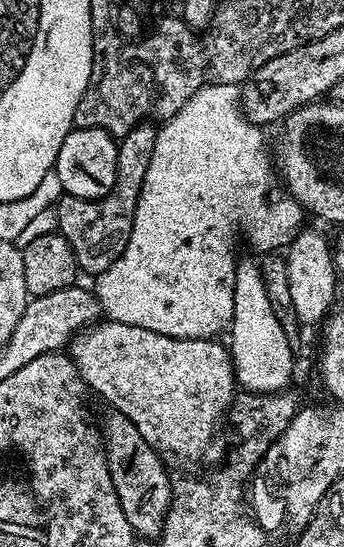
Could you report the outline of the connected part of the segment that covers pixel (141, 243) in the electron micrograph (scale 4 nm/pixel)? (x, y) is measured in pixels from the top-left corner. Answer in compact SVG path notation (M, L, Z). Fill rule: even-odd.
M215 83L199 88L175 112L175 116L168 119L158 129L155 140L155 152L151 152L151 164L147 164L147 176L143 176L143 188L139 192L139 204L135 208L135 220L131 228L131 236L123 248L123 252L113 261L111 268L107 268L102 274L96 275L95 293L97 302L101 305L104 317L110 322L122 322L123 324L135 324L135 328L147 328L147 332L159 332L163 336L172 338L208 338L212 339L220 332L228 331L230 322L233 321L233 301L235 300L235 272L239 254L233 251L233 241L237 238L237 225L245 229L245 236L249 240L252 253L269 254L272 250L284 251L295 241L298 231L306 225L307 212L297 202L282 190L280 185L273 186L273 174L275 178L275 166L261 149L265 146L265 138L262 127L249 121L241 105L241 92L236 85L227 83Z

